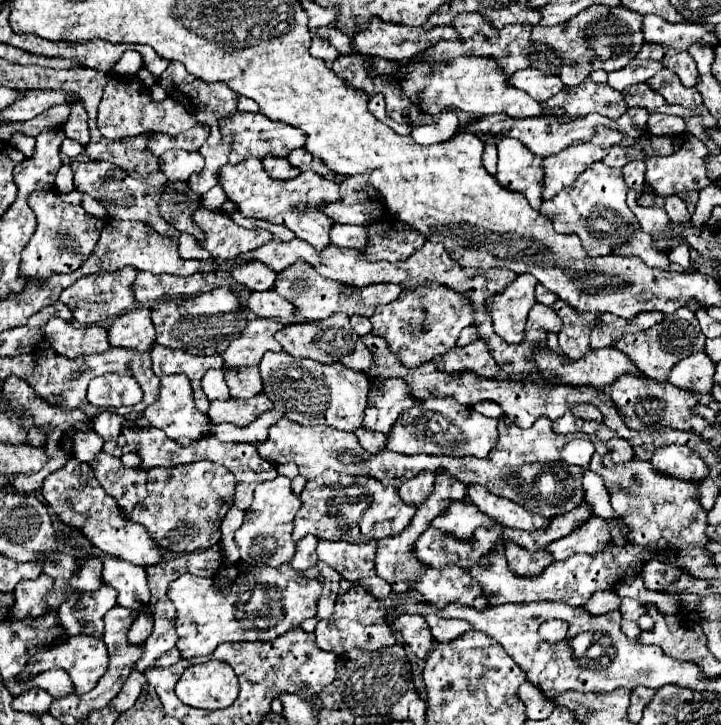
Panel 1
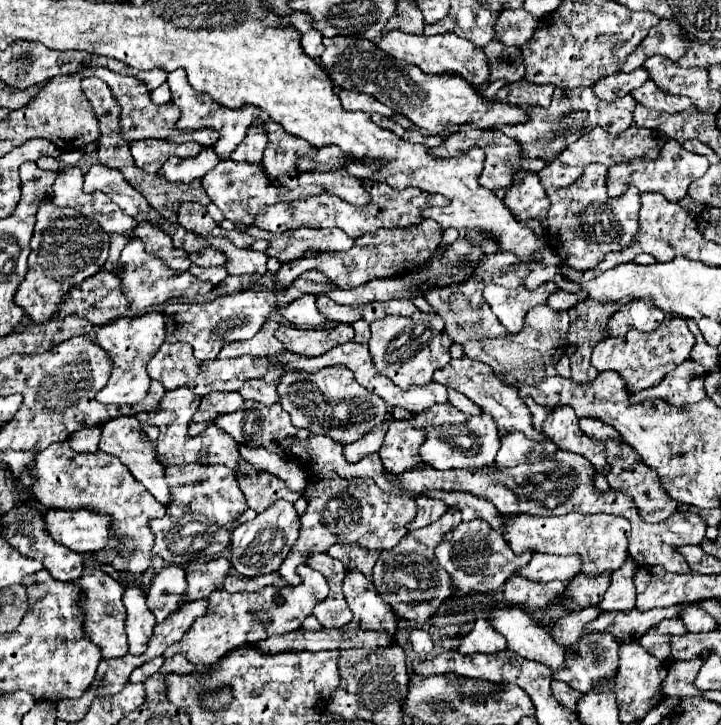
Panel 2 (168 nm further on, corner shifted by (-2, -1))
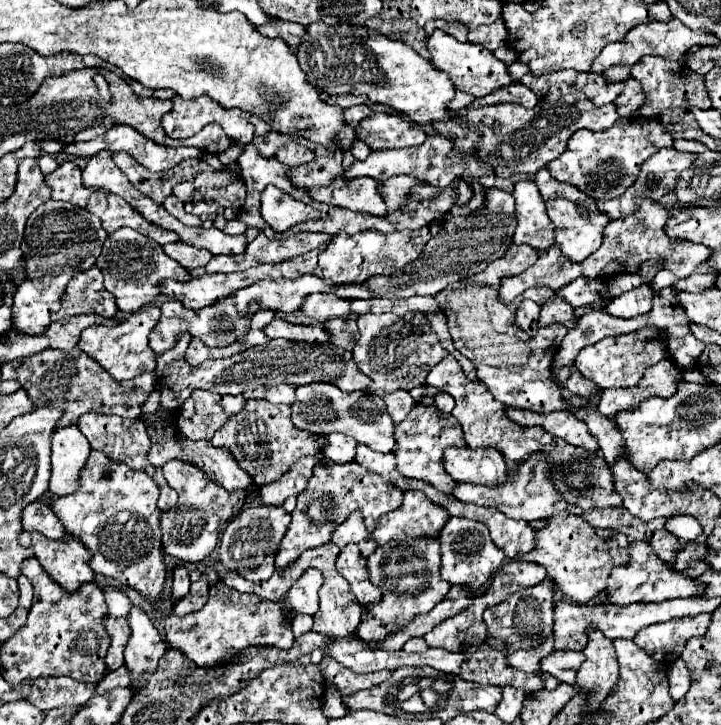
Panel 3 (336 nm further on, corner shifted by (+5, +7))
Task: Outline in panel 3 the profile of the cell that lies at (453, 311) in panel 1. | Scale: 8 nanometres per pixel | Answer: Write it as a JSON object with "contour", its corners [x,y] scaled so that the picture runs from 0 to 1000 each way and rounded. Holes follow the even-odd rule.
{"contour":[[[567,430],[562,436],[551,433],[512,433],[498,436],[498,469],[490,480],[490,494],[501,513],[506,513],[517,530],[509,535],[515,543],[540,543],[548,538],[573,538],[589,530],[595,510],[609,502],[623,486],[612,480],[606,461],[598,455],[595,441],[584,430]]]}

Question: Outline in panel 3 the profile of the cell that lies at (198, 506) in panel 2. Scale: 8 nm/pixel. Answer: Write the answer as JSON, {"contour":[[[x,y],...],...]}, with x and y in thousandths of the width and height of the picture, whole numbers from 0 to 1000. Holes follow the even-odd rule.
{"contour":[[[234,634],[226,643],[226,654],[232,668],[248,679],[248,690],[237,701],[237,706],[223,709],[226,759],[229,764],[254,775],[279,775],[295,761],[304,737],[312,731],[315,720],[334,706],[343,681],[340,676],[318,679],[307,673],[304,668],[290,662],[290,657],[284,657],[279,646],[254,634]]]}

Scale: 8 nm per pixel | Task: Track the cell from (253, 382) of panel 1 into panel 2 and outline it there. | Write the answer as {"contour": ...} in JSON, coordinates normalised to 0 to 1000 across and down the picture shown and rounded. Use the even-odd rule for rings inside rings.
{"contour":[[[366,524],[338,527],[338,535],[333,538],[333,543],[341,552],[355,552],[355,554],[363,554],[363,557],[383,557],[388,552],[388,546],[383,541],[383,530],[372,530]]]}

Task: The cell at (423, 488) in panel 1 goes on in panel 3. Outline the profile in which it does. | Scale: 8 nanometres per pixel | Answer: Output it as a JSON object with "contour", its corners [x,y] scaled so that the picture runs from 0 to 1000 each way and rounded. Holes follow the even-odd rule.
{"contour":[[[567,676],[562,679],[556,701],[545,703],[540,712],[534,709],[534,717],[528,717],[523,734],[517,734],[517,742],[528,753],[564,739],[606,739],[620,714],[623,706],[614,698],[601,695],[587,679]]]}

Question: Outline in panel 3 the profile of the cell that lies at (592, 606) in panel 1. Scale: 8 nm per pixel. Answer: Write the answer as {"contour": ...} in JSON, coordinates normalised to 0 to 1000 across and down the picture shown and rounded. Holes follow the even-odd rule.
{"contour":[[[767,874],[756,880],[753,888],[748,888],[745,894],[736,897],[714,897],[703,905],[706,916],[712,916],[712,921],[723,921],[728,927],[750,927],[748,924],[748,910],[750,905],[759,905],[767,894]]]}

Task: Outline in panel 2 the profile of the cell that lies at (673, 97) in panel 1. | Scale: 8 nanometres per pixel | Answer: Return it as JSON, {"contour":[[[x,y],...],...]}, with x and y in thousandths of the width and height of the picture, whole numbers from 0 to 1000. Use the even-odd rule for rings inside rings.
{"contour":[[[899,110],[888,121],[882,121],[877,127],[877,135],[885,143],[896,146],[896,149],[915,152],[915,154],[929,154],[929,157],[946,154],[946,152],[960,146],[960,141],[954,135],[949,135],[949,132],[926,132],[926,130],[921,130],[910,116],[904,116],[904,110]]]}

